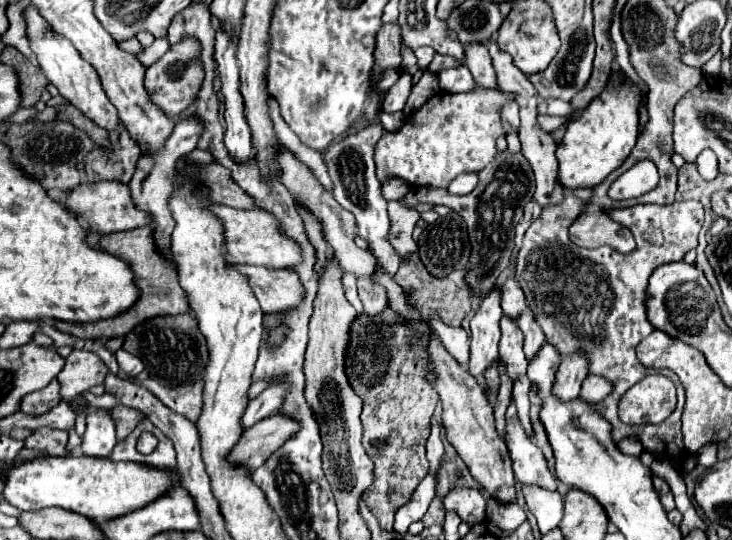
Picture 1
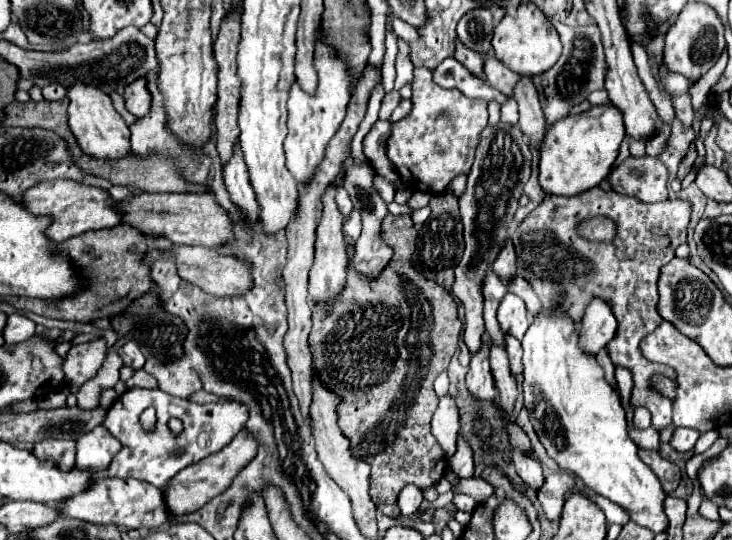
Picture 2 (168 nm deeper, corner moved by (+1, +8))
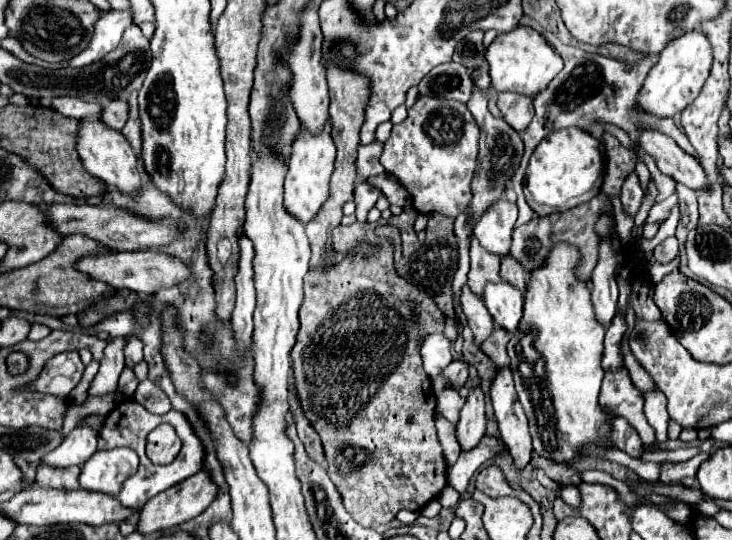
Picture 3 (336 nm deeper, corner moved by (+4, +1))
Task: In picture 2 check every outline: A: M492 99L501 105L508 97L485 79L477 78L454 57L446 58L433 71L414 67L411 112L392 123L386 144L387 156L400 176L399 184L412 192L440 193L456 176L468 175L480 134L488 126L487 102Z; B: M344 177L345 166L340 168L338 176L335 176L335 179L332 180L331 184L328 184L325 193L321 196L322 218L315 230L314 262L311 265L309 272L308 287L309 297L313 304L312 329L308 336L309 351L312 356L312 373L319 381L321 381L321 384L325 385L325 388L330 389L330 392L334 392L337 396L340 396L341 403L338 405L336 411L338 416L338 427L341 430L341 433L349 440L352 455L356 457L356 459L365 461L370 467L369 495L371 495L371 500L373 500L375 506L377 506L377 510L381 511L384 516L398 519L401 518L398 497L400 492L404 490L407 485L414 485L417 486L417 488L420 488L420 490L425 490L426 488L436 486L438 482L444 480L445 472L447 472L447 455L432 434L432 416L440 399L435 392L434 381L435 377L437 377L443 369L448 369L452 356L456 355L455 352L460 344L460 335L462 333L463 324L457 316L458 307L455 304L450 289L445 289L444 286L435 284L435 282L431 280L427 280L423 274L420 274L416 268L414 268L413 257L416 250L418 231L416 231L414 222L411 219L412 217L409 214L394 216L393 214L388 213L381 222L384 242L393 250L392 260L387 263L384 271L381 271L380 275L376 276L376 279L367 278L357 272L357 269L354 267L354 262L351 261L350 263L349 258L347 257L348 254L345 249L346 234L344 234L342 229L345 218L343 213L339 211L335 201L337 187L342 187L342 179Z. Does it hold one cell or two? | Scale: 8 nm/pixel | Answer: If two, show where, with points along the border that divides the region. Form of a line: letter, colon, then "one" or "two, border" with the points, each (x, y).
A: two, border (431, 71), (431, 78), (443, 88), (454, 88), (467, 97), (483, 99), (486, 102)
B: two, border (349, 262), (346, 265), (344, 286), (336, 296), (324, 304), (313, 304)

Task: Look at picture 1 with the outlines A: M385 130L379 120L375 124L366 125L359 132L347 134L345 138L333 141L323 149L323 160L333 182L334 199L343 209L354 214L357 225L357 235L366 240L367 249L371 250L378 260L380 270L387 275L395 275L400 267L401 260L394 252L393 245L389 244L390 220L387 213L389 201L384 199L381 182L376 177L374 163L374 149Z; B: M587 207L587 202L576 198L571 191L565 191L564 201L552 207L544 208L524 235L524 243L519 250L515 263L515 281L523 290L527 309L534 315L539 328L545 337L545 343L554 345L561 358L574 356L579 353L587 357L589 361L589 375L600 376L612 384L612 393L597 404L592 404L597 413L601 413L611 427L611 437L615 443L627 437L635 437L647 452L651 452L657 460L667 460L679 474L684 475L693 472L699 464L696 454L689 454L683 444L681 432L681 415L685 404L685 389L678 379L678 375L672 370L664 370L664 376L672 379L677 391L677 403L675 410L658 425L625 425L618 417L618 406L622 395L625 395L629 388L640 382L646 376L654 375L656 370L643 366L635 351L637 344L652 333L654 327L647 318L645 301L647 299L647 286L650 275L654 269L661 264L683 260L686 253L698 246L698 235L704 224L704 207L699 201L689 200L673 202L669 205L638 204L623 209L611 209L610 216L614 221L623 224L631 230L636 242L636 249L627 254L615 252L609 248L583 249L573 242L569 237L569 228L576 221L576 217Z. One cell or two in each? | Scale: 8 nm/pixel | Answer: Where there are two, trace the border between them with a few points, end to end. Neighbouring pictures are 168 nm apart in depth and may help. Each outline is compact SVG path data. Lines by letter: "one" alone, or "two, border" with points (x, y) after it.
A: one
B: one

